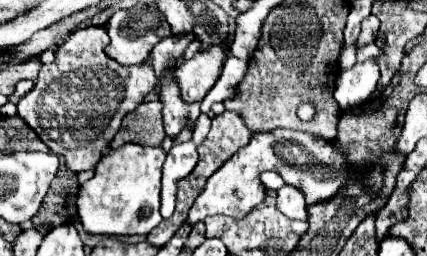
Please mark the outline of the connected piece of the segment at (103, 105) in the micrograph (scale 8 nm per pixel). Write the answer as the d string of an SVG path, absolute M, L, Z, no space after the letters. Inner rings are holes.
M90 25L86 29L74 31L58 49L52 63L44 65L40 69L40 75L36 79L36 85L30 93L26 93L18 103L18 115L38 133L38 137L54 151L64 155L66 167L74 173L94 169L96 163L102 157L102 149L108 147L114 133L120 127L120 121L126 113L134 111L144 97L156 89L158 77L152 69L152 65L130 65L124 67L118 61L112 61L104 49L108 45L108 31L106 27Z

